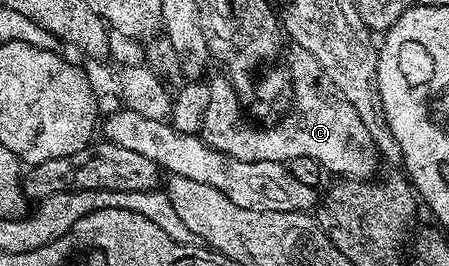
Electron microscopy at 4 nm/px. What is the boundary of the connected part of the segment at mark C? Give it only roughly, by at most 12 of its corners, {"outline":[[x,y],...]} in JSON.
{"outline":[[287,52],[293,120],[247,119],[211,78],[199,135],[243,162],[311,157],[370,179],[372,135],[329,72]]}

